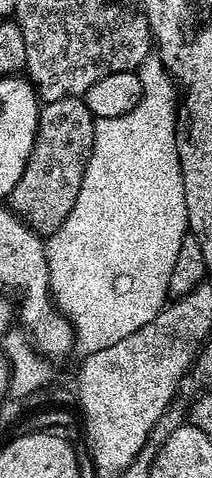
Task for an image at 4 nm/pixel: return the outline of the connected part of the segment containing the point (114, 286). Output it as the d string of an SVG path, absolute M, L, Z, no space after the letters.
M149 57L140 64L138 74L142 81L142 97L130 113L118 117L96 119L94 125L94 149L88 158L88 164L82 177L82 189L78 189L78 197L74 201L74 209L70 209L70 217L52 235L47 236L48 272L52 297L56 308L72 323L74 347L81 356L94 353L98 349L107 349L122 341L122 337L130 337L130 333L138 333L142 325L150 325L154 317L163 311L169 298L168 282L170 269L174 269L174 261L178 261L178 249L182 249L184 236L189 234L188 218L186 217L186 197L180 172L180 158L176 152L176 121L178 118L178 87L171 75L164 70L164 63L158 57Z

